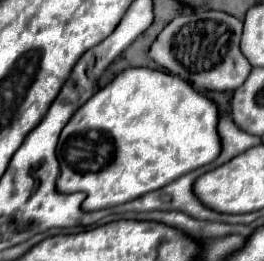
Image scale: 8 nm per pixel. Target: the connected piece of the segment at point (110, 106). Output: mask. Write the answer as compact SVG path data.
M129 68L117 74L107 86L97 90L83 108L79 108L61 132L57 144L59 178L57 192L85 192L83 212L101 210L135 200L147 192L159 190L175 178L213 162L221 152L217 134L217 106L185 80L149 68Z

